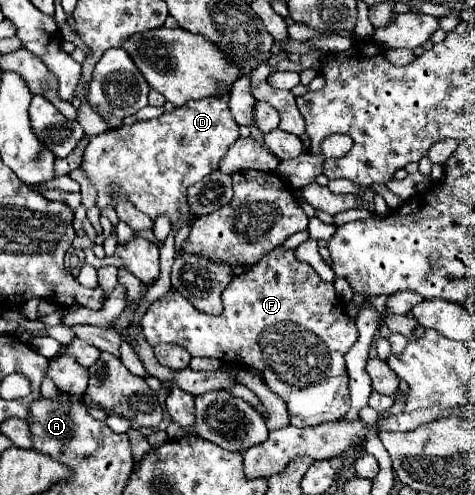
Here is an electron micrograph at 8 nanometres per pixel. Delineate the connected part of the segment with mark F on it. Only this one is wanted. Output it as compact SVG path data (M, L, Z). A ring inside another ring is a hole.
M274 249L266 253L252 269L234 277L222 291L224 311L218 317L200 313L178 293L170 289L158 301L154 301L142 317L142 329L150 345L174 343L184 347L192 357L212 357L240 367L252 367L262 373L264 383L280 395L288 405L290 423L294 427L314 427L326 421L342 419L350 409L348 377L344 355L358 339L354 321L344 313L344 305L338 299L334 285L324 283L316 271L302 261L296 261L294 251Z

